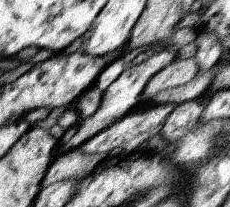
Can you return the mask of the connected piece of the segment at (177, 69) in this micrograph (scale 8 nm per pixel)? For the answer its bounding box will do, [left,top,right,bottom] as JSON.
[140,57,198,104]

